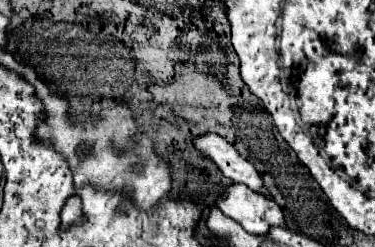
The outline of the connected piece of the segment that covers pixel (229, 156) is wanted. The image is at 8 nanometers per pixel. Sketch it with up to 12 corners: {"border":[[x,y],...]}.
{"border":[[215,133],[193,143],[227,179],[273,199],[257,169]]}

